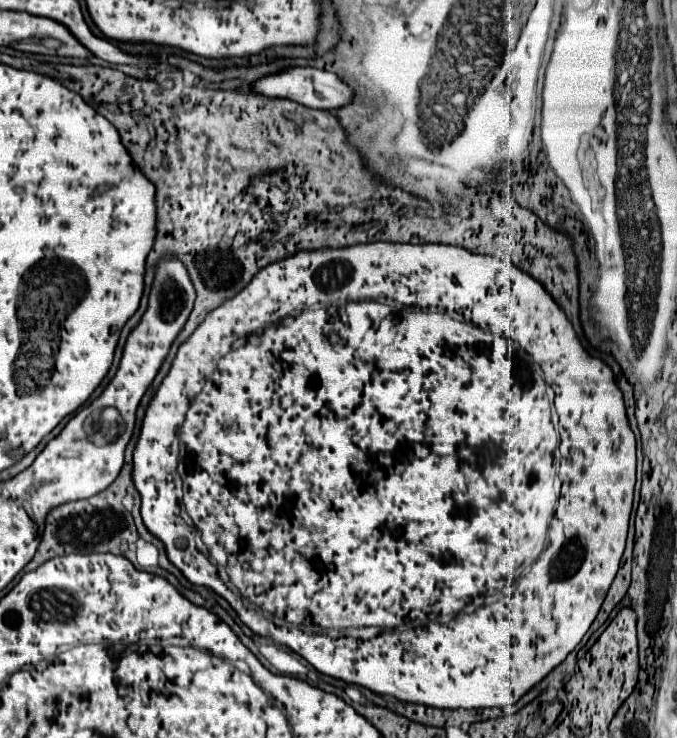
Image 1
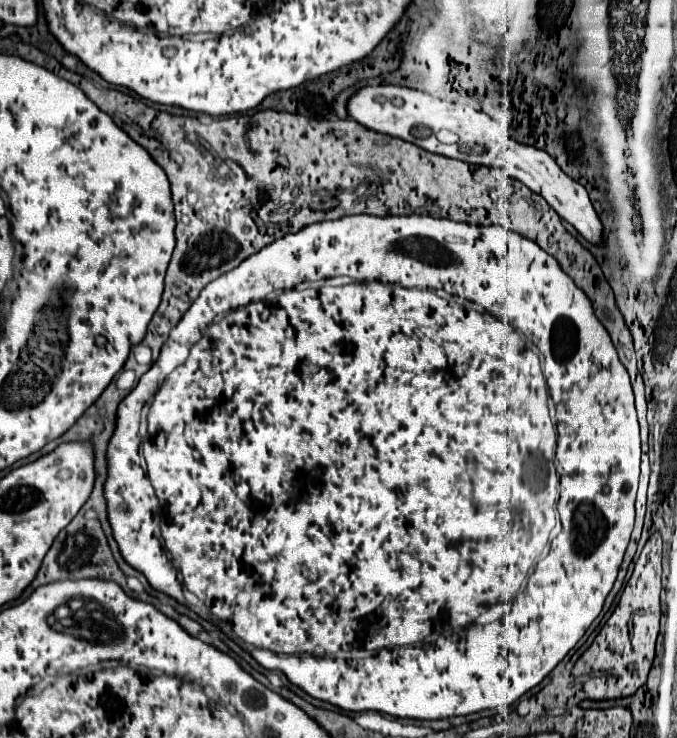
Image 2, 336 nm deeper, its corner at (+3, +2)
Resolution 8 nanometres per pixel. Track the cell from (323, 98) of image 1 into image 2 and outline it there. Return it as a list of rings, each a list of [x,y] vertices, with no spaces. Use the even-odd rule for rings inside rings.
[[[370,85],[360,89],[350,99],[348,113],[352,119],[356,119],[358,123],[362,123],[372,131],[400,137],[430,153],[486,167],[502,167],[512,179],[522,181],[534,193],[542,195],[550,203],[550,207],[564,221],[568,221],[588,243],[592,245],[602,243],[602,223],[588,199],[586,189],[574,179],[570,179],[546,151],[536,149],[532,145],[516,143],[510,137],[508,125],[496,123],[486,113],[474,109],[466,111],[466,105],[456,103],[450,105],[446,101],[436,101],[424,91],[396,85],[378,85],[378,87]]]

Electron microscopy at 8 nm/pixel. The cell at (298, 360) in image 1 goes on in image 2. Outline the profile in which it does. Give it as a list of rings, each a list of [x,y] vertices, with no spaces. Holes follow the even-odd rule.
[[[346,215],[336,221],[302,227],[298,233],[290,233],[270,243],[202,289],[198,299],[190,305],[180,323],[172,329],[168,341],[162,345],[156,363],[118,405],[116,429],[106,449],[106,463],[108,475],[104,483],[104,499],[112,535],[124,561],[132,569],[140,571],[152,589],[170,595],[193,611],[205,603],[212,615],[232,623],[234,633],[248,645],[256,647],[248,653],[262,667],[282,671],[292,685],[300,687],[314,699],[332,703],[344,711],[380,711],[392,717],[424,721],[514,705],[568,655],[590,623],[600,615],[606,595],[616,581],[634,527],[634,499],[640,477],[640,429],[628,371],[620,363],[608,331],[594,315],[590,299],[560,269],[558,261],[534,241],[502,225],[484,227],[430,215]],[[334,275],[348,275],[358,281],[344,287],[308,287],[296,291],[300,283],[320,281]],[[582,341],[590,341],[588,347],[582,345]],[[554,347],[578,349],[578,353],[586,353],[586,357],[574,357],[576,353],[554,357]],[[172,369],[174,373],[170,373]],[[547,381],[550,395],[556,403],[558,449],[556,435],[548,419]],[[152,397],[154,405],[148,409],[148,439],[142,443],[150,477],[148,481],[138,455],[138,425],[140,411],[152,401]],[[582,397],[586,397],[586,403],[582,403]],[[558,475],[562,477],[562,489]],[[154,493],[158,493],[158,501],[162,501],[161,523]],[[122,503],[126,503],[126,511],[118,511]],[[555,537],[556,541],[552,541]],[[164,549],[171,553],[171,560],[166,559]],[[500,553],[502,559],[506,557],[506,561],[512,561],[504,565],[522,565],[522,571],[528,571],[522,585],[508,581],[504,587],[520,589],[520,593],[514,591],[510,595],[504,591],[500,595]],[[498,603],[512,605],[514,613],[508,613],[512,615],[508,617],[508,623],[474,623],[478,615]],[[434,633],[436,641],[426,641]],[[354,649],[376,651],[376,655],[364,659],[336,657],[338,651]]]

